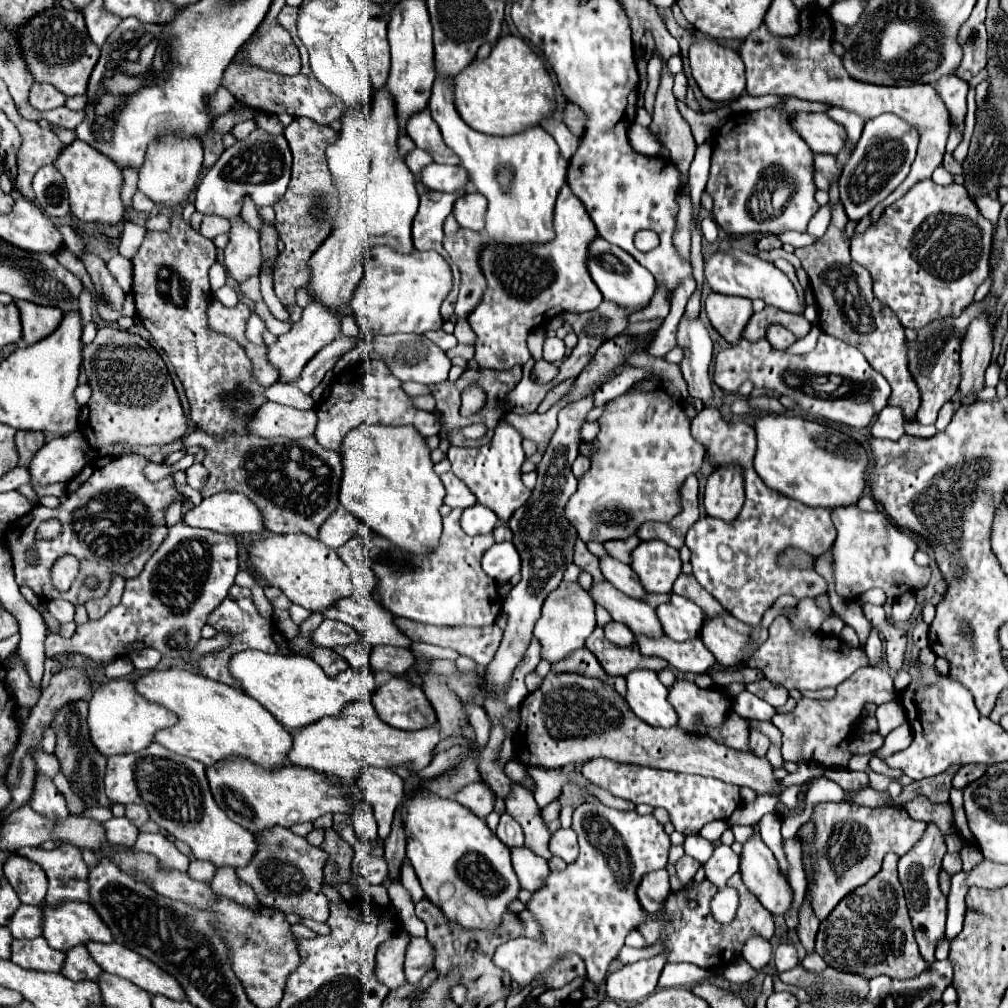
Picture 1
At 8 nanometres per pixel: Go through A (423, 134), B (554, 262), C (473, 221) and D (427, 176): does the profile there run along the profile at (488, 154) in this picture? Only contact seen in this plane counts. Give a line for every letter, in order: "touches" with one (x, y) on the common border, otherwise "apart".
A: touches (442, 136)
B: touches (536, 243)
C: touches (487, 205)
D: touches (467, 174)

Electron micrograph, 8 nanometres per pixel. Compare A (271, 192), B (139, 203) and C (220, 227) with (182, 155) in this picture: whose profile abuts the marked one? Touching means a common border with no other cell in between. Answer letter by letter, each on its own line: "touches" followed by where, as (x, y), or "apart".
A: touches (195, 185)
B: touches (148, 197)
C: apart

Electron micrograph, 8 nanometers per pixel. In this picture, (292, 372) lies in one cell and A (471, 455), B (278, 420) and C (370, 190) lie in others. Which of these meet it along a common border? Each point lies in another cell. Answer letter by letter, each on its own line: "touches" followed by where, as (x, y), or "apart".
A: apart
B: apart
C: touches (327, 307)

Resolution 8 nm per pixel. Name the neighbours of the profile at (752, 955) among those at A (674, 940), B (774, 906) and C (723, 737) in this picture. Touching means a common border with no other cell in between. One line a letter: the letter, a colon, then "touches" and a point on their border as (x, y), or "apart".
A: touches (751, 936)
B: apart
C: apart

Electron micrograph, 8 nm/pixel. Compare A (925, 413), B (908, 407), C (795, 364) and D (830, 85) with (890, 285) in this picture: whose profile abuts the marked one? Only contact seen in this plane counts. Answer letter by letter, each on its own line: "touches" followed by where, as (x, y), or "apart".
A: touches (946, 317)
B: touches (871, 285)
C: apart
D: touches (900, 198)

